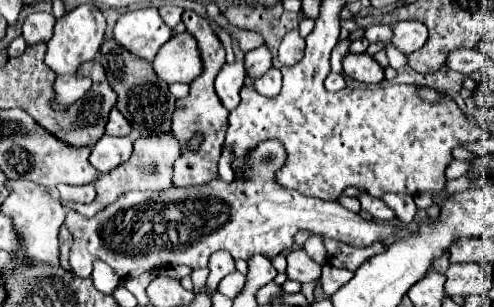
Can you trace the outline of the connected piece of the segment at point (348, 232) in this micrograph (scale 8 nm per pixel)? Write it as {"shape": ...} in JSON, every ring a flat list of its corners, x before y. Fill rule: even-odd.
{"shape":[[277,140,259,144,251,156,249,164,253,168,247,176,236,174,233,184,217,178,205,186,173,186,163,192,129,192,85,222,79,212,69,210,65,226,73,234,69,256,71,270,81,278,91,278,95,260,103,260,117,276,131,278,171,264,203,268,207,266,209,256,217,250,227,250,235,260,249,260,253,254,275,258,293,248,293,236,297,230,309,230,355,248,365,248,375,242,385,242,399,230,405,230,415,218,417,206,413,198,399,193,387,193,382,198,399,220,395,228,389,224,367,222,359,214,343,208,339,202,317,200,315,208,313,198,281,188,273,182,275,172,285,162,285,150],[251,202,257,208,251,208]]}

